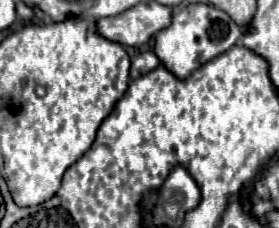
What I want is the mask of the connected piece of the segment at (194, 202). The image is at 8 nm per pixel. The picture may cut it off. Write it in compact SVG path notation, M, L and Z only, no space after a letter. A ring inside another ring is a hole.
M174 165L174 169L166 177L166 187L182 189L186 193L186 209L196 209L202 201L200 185L194 181L190 171L182 165Z

